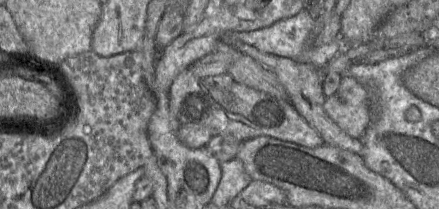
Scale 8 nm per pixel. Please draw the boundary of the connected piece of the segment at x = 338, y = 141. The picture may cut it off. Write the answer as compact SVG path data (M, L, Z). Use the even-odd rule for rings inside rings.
M222 36L222 40L249 55L277 76L288 93L289 101L307 123L317 131L325 144L362 155L364 148L362 140L346 134L324 111L323 105L326 97L322 89L322 69L307 62L294 61L286 57L261 52L256 47L233 39L231 36Z

